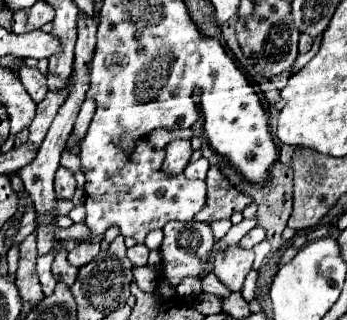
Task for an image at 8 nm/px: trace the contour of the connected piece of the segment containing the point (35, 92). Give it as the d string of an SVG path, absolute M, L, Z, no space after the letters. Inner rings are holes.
M22 67L20 69L20 81L24 85L24 89L28 91L28 95L32 97L34 103L40 103L46 93L48 93L48 83L46 83L46 75L42 75L38 69L32 67Z

